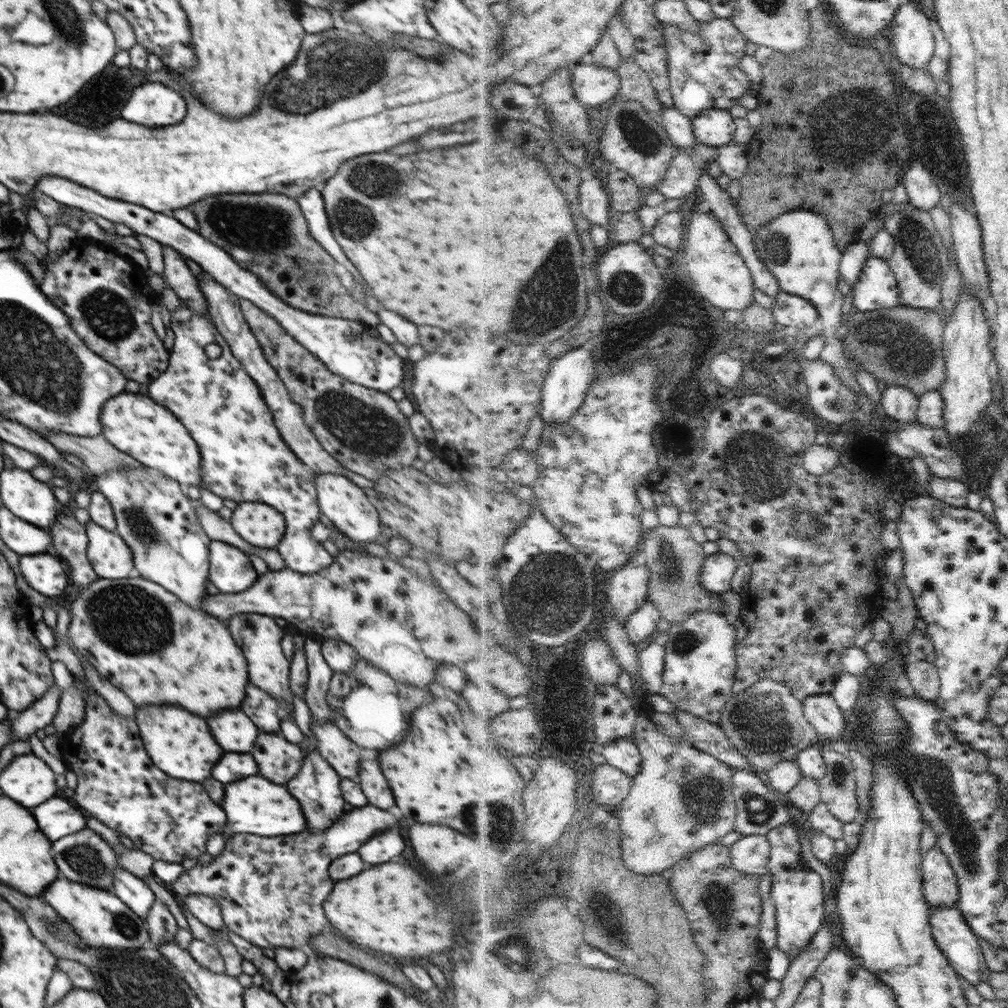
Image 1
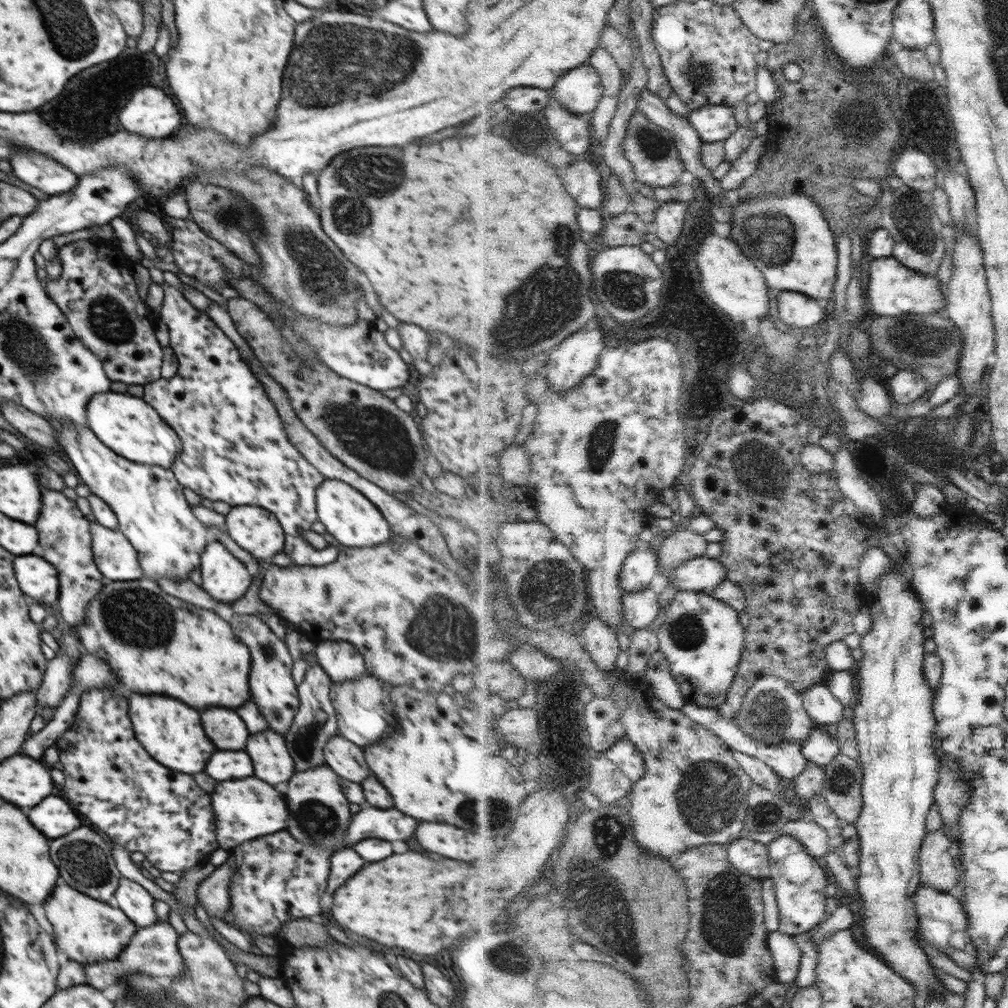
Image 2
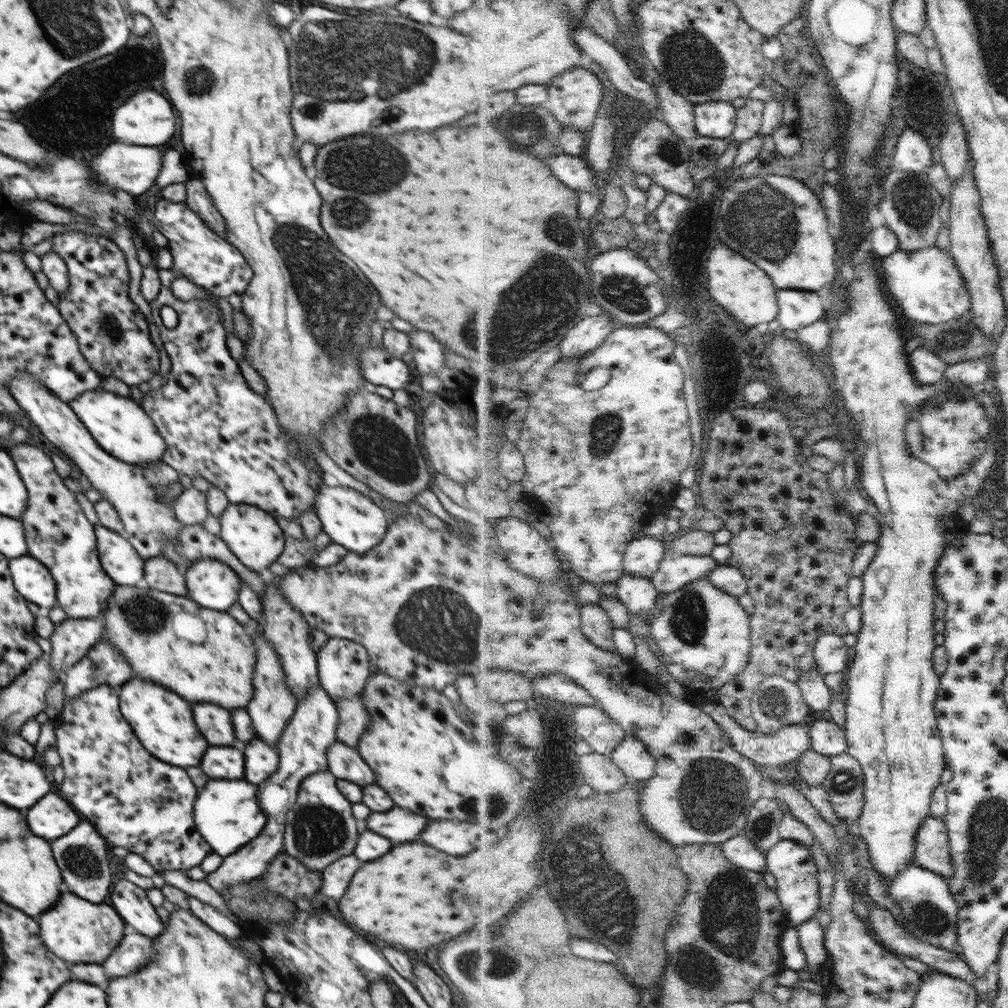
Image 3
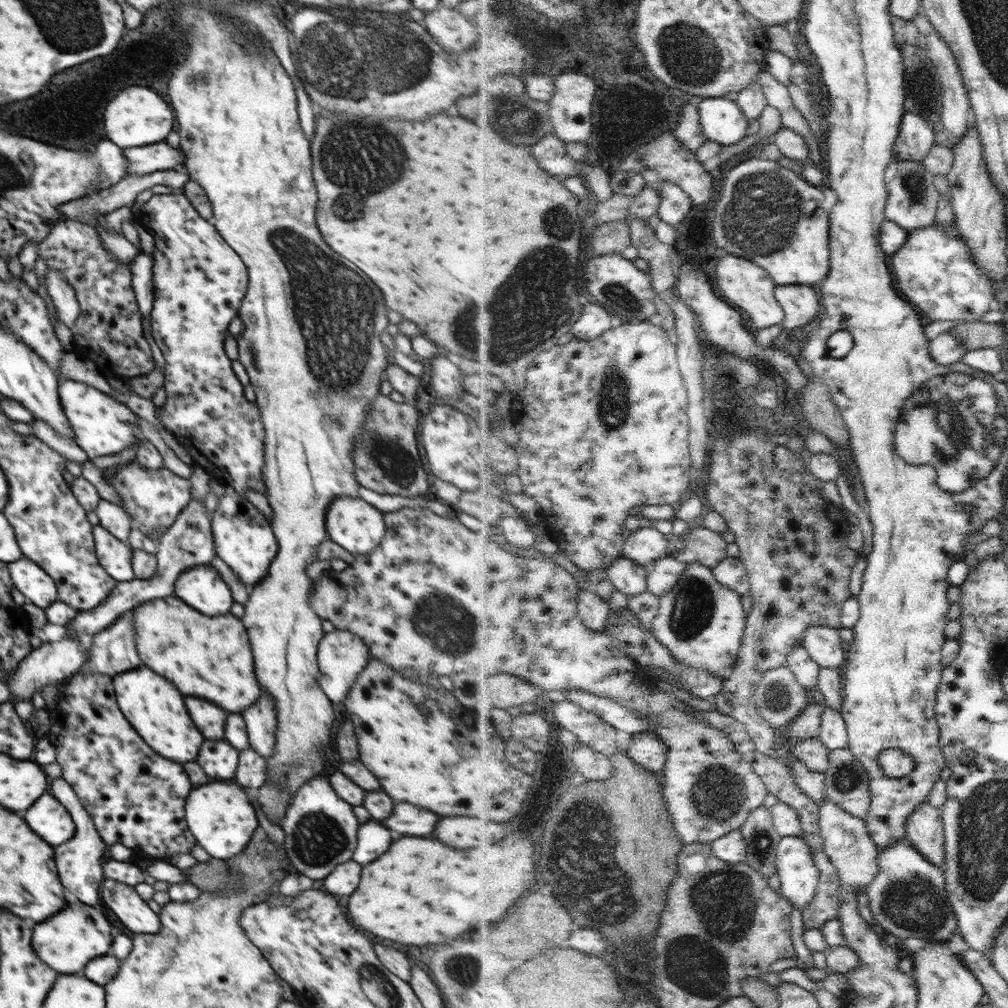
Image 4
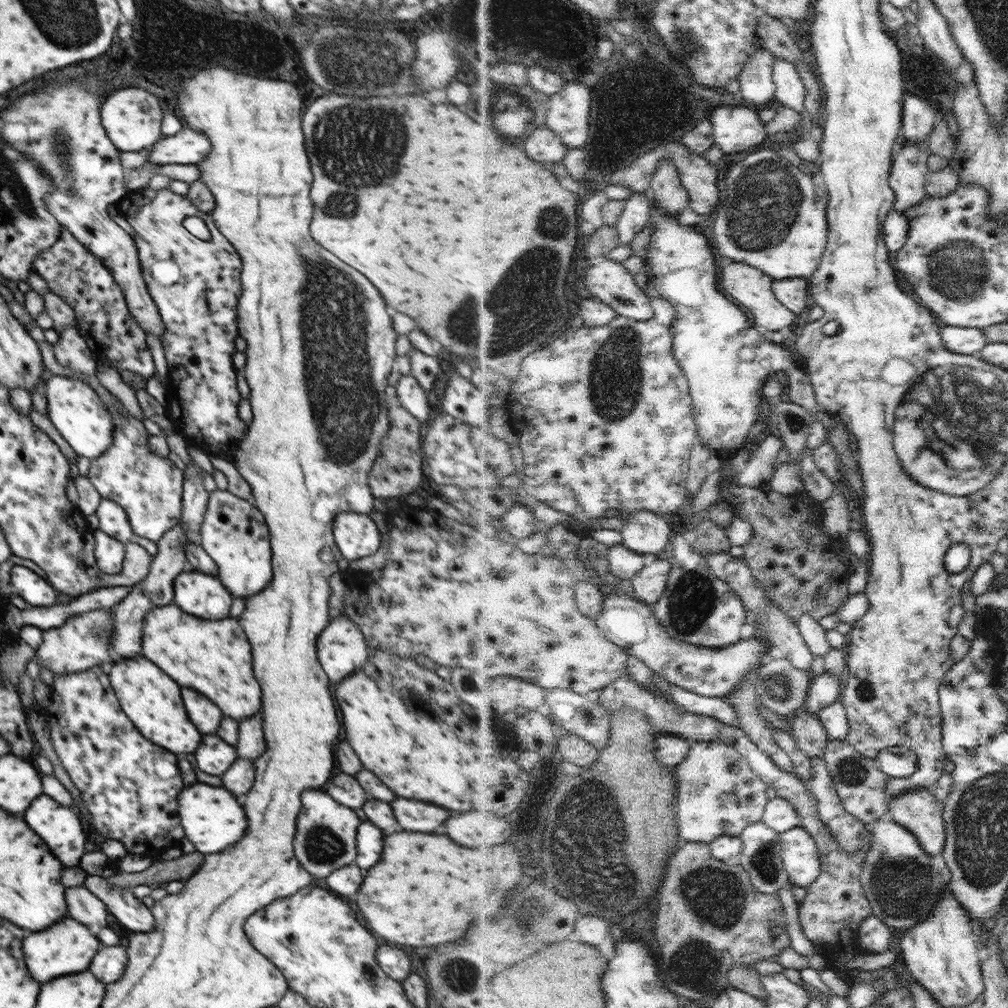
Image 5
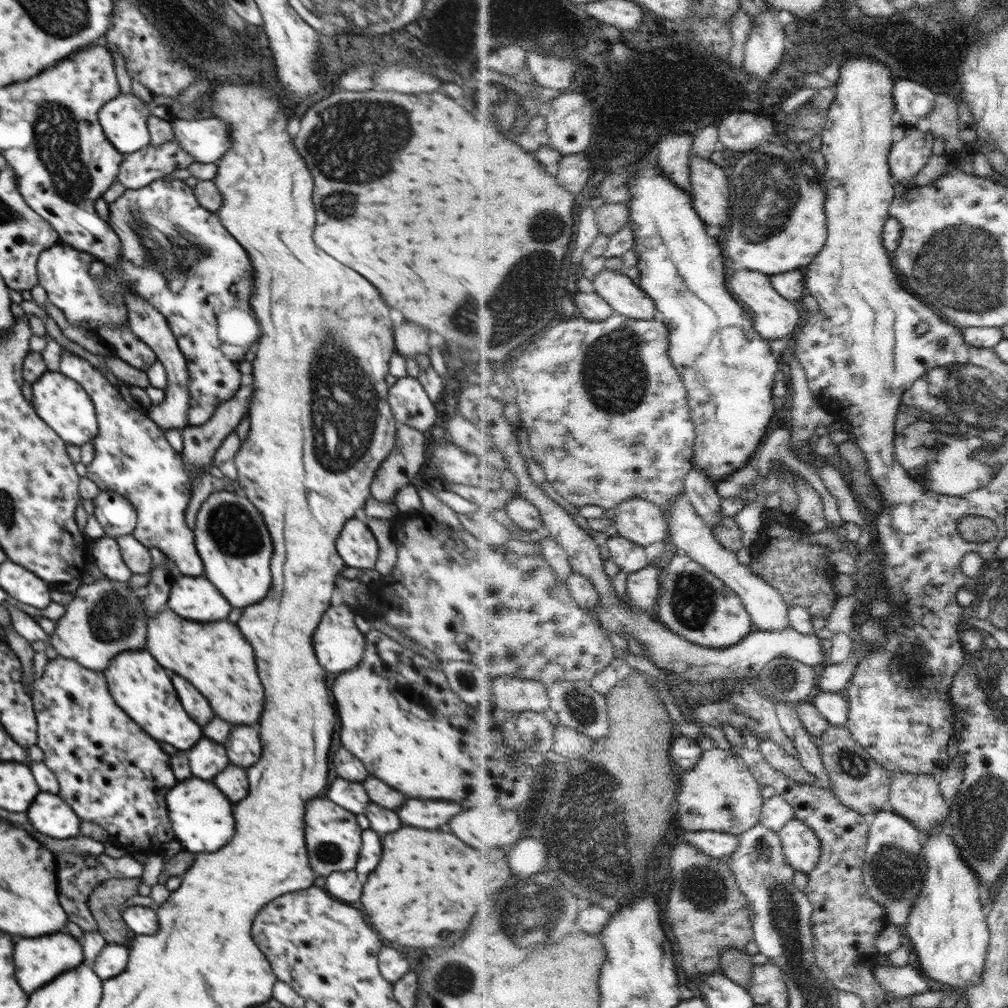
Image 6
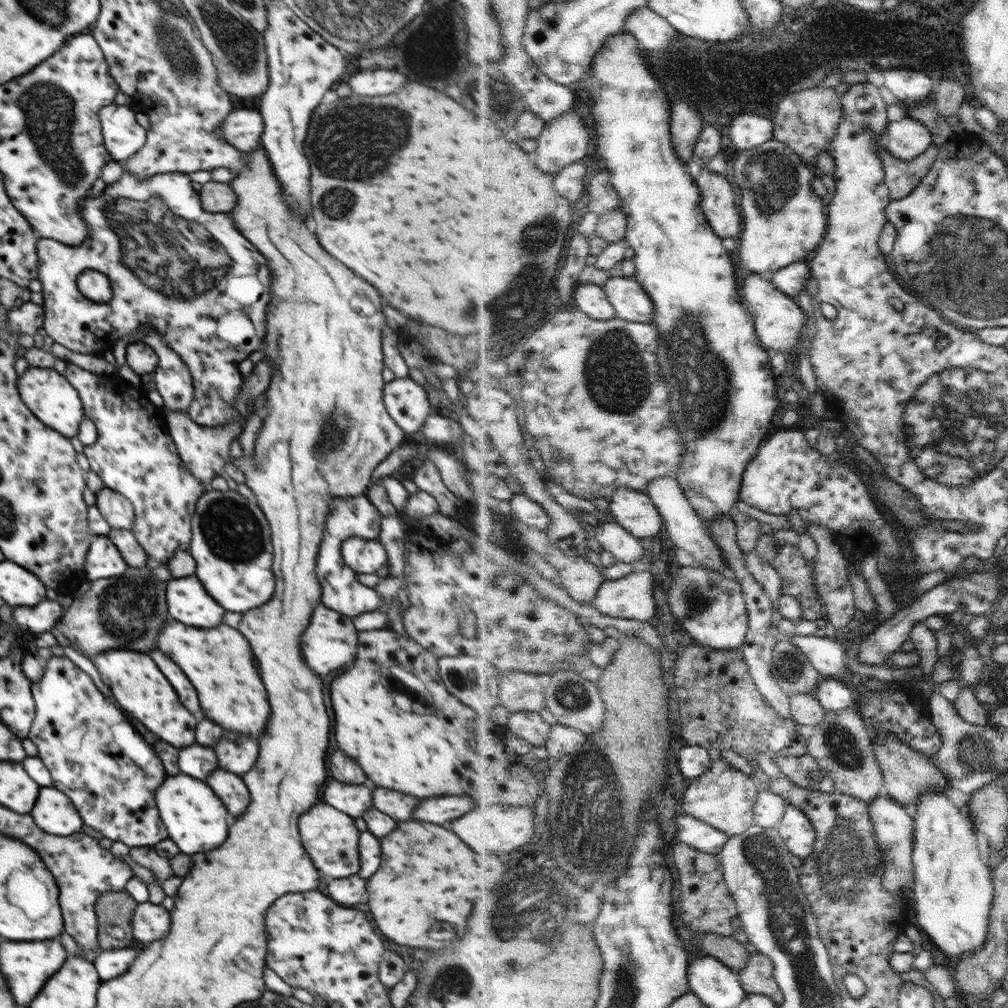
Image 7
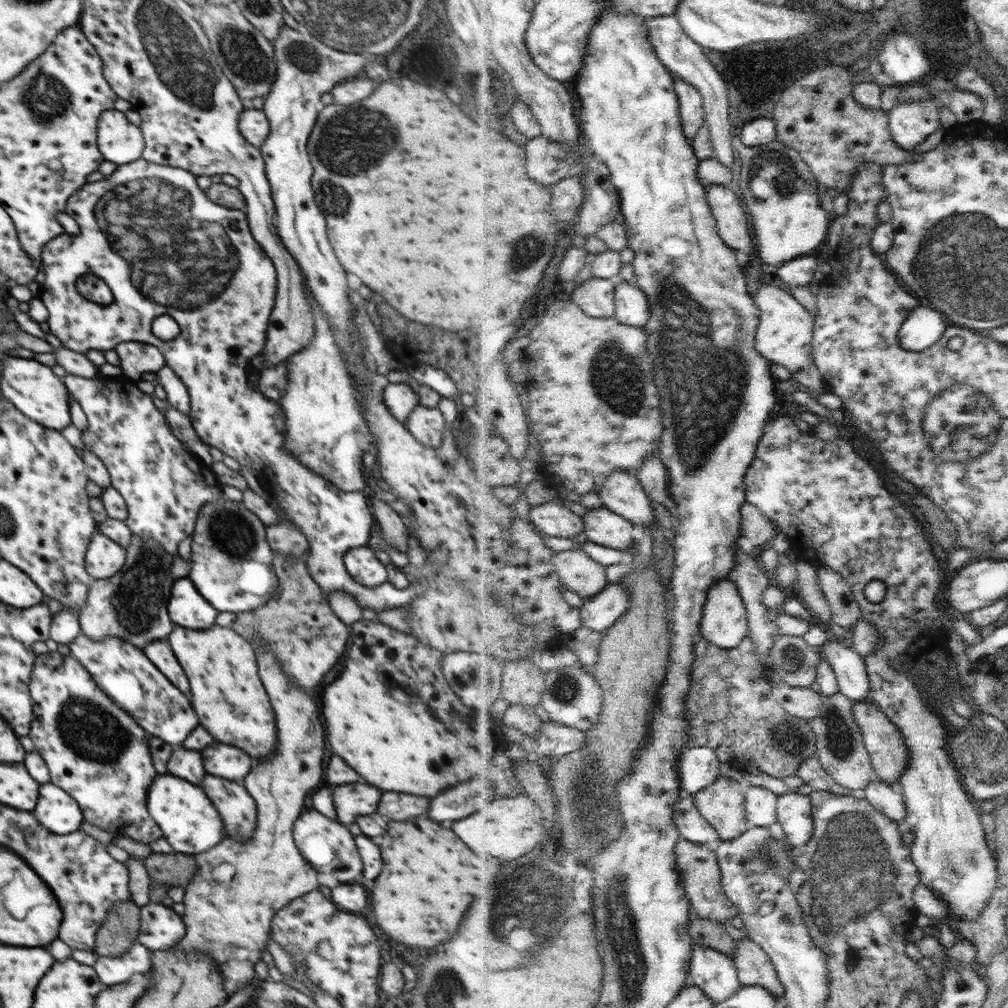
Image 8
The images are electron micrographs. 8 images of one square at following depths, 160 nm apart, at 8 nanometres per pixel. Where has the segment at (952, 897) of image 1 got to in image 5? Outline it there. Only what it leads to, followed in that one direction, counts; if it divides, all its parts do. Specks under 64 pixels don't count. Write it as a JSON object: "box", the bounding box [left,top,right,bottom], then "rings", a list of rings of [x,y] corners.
{"box":[890,788,945,856],"rings":[[[911,788],[898,796],[890,795],[890,817],[902,823],[906,828],[918,835],[922,848],[931,856],[943,854],[945,850],[944,804],[932,793],[932,788]]]}

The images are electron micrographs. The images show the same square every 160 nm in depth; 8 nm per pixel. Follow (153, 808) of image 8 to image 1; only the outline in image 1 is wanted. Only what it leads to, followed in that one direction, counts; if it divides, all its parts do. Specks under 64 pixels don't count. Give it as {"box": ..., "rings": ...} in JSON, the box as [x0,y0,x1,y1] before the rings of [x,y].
{"box":[223,776,306,840],"rings":[[[250,776],[226,786],[224,792],[224,812],[228,822],[223,826],[225,840],[234,833],[250,833],[258,836],[271,837],[296,834],[306,830],[306,818],[298,800],[288,792],[286,786],[272,784],[262,776]]]}

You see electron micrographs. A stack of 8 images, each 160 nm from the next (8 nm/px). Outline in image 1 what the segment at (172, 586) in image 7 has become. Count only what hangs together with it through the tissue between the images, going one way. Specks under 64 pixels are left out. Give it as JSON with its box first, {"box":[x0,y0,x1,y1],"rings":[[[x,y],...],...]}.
{"box":[209,540,259,593],"rings":[[[219,540],[209,544],[209,581],[222,593],[248,590],[259,574],[254,570],[247,553]]]}

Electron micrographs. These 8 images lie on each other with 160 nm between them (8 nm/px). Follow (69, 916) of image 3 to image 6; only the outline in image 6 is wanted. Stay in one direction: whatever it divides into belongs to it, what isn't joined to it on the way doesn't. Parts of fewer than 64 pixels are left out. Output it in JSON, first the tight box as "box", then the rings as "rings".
{"box":[14,932,84,994],"rings":[[[64,932],[50,934],[50,936],[40,936],[40,938],[22,938],[16,942],[16,952],[14,952],[14,964],[18,966],[16,976],[20,986],[26,990],[26,994],[32,994],[36,988],[42,988],[50,980],[54,980],[58,974],[74,969],[75,966],[84,963],[84,949],[80,942]]]}

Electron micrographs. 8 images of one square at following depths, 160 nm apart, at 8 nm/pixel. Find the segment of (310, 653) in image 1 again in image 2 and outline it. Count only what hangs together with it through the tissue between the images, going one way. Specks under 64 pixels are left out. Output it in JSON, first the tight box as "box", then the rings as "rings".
{"box":[284,662,339,772],"rings":[[[318,662],[306,669],[303,681],[297,685],[297,691],[299,692],[300,706],[291,727],[284,734],[286,746],[290,748],[290,756],[294,759],[295,772],[310,770],[324,765],[324,745],[330,737],[339,732],[337,712],[332,707],[331,702],[331,678]]]}

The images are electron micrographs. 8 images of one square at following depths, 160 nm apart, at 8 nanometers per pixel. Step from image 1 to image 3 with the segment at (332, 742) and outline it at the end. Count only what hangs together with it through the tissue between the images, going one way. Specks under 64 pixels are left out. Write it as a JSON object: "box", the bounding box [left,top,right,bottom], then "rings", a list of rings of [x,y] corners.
{"box":[326,742,374,786],"rings":[[[333,742],[326,751],[328,770],[340,780],[353,782],[358,786],[374,784],[374,772],[360,758],[357,749],[343,742]]]}

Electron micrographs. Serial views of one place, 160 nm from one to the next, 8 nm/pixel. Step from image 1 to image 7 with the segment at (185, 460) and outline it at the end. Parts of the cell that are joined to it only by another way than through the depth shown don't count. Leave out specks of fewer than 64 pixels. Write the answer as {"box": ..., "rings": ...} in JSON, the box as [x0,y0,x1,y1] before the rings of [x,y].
{"box":[17,366,86,439],"rings":[[[30,366],[26,369],[24,375],[17,376],[17,381],[21,399],[38,420],[68,439],[78,435],[80,424],[86,417],[84,405],[79,392],[64,375],[59,374],[54,368]]]}

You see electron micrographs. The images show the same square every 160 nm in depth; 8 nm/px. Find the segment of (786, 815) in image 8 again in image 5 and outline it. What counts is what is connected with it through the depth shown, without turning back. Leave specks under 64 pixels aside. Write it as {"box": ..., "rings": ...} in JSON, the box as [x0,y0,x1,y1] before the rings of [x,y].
{"box":[783,826,821,890],"rings":[[[804,826],[783,833],[783,857],[791,882],[806,890],[821,876],[821,850],[814,835]]]}

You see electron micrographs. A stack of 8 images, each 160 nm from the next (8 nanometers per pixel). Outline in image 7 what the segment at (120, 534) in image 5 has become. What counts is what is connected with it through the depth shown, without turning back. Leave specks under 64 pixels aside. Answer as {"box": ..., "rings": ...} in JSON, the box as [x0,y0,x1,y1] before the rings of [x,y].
{"box":[96,488,135,530],"rings":[[[104,488],[96,493],[96,504],[100,514],[109,524],[109,528],[131,530],[134,524],[135,512],[128,498],[114,490]]]}

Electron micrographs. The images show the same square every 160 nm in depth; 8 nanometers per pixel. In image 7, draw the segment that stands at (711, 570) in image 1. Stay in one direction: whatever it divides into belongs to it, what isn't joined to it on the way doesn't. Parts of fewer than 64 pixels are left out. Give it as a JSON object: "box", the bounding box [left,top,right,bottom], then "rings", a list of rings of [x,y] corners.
{"box":[594,567,657,622],"rings":[[[642,567],[624,578],[607,580],[594,603],[608,616],[648,622],[657,615],[655,588],[655,575]]]}

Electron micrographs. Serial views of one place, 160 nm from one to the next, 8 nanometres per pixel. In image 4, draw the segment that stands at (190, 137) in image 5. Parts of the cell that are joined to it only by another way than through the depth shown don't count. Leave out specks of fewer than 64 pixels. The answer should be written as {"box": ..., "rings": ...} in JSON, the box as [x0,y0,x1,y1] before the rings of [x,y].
{"box":[123,140,185,176],"rings":[[[165,140],[139,147],[123,149],[127,160],[127,174],[142,176],[160,170],[170,170],[184,164],[185,152],[172,148]]]}

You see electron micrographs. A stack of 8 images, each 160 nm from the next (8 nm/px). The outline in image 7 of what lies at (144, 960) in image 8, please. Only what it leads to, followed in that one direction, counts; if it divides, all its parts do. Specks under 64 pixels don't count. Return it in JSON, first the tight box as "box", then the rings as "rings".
{"box":[91,947,136,982],"rings":[[[128,947],[103,950],[100,954],[93,955],[91,959],[99,978],[104,982],[126,974],[136,957],[136,950]]]}

